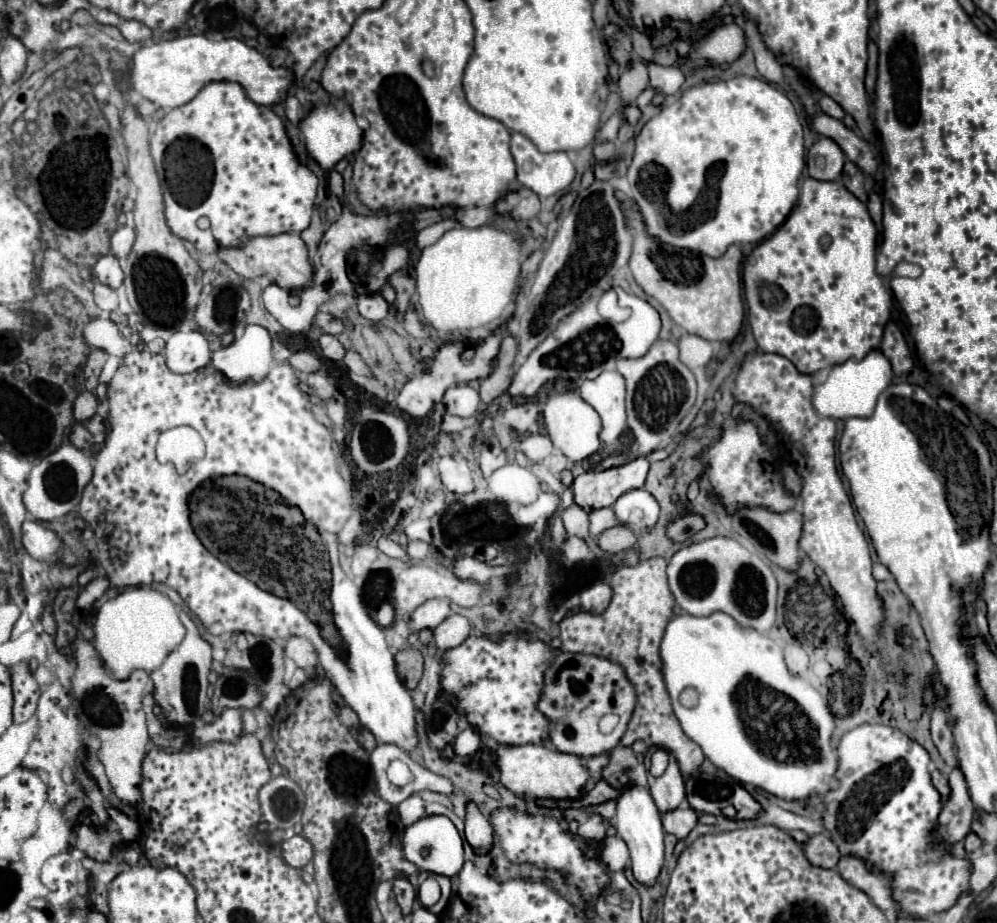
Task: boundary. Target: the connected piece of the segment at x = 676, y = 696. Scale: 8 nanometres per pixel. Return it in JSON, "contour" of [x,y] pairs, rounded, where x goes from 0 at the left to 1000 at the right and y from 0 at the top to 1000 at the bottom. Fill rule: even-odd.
{"contour":[[[677,650],[675,667],[664,689],[662,713],[678,778],[684,780],[686,795],[704,810],[706,819],[716,830],[744,849],[760,852],[786,867],[810,867],[812,862],[824,862],[841,852],[837,843],[841,823],[832,808],[837,791],[832,767],[808,737],[792,730],[780,696],[758,683],[740,678],[726,663],[714,663],[706,670],[694,667]],[[686,745],[696,745],[700,750],[700,762],[690,762],[689,767],[682,762]]]}

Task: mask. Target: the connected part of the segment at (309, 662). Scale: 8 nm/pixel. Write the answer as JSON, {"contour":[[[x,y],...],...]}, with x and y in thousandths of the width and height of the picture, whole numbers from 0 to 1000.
{"contour":[[[291,689],[287,693],[287,700],[285,700],[285,709],[289,713],[293,713],[301,724],[305,726],[313,726],[319,722],[319,711],[317,711],[317,704],[315,700],[307,693],[307,691],[301,691],[301,689]]]}

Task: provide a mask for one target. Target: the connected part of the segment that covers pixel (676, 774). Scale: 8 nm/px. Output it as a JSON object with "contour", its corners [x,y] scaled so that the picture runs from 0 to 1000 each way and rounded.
{"contour":[[[676,819],[670,821],[670,832],[666,834],[664,841],[654,841],[650,836],[650,854],[664,882],[682,873],[682,869],[688,865],[688,856],[686,843]]]}

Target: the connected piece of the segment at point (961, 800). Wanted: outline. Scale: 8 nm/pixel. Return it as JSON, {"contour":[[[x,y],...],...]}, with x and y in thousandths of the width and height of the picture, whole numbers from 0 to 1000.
{"contour":[[[957,832],[951,843],[953,862],[947,869],[947,878],[943,880],[943,897],[939,899],[939,908],[943,908],[949,914],[957,914],[961,910],[967,910],[967,906],[973,901],[977,871],[971,862],[971,854],[963,832]]]}

